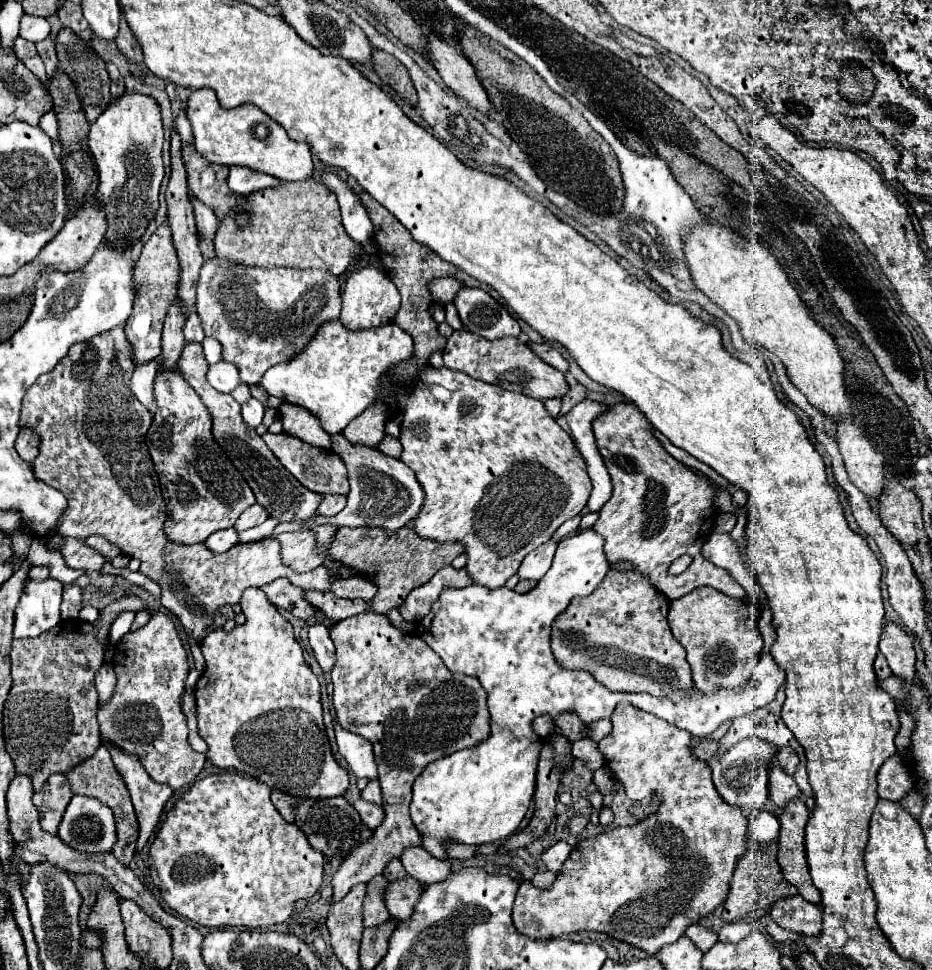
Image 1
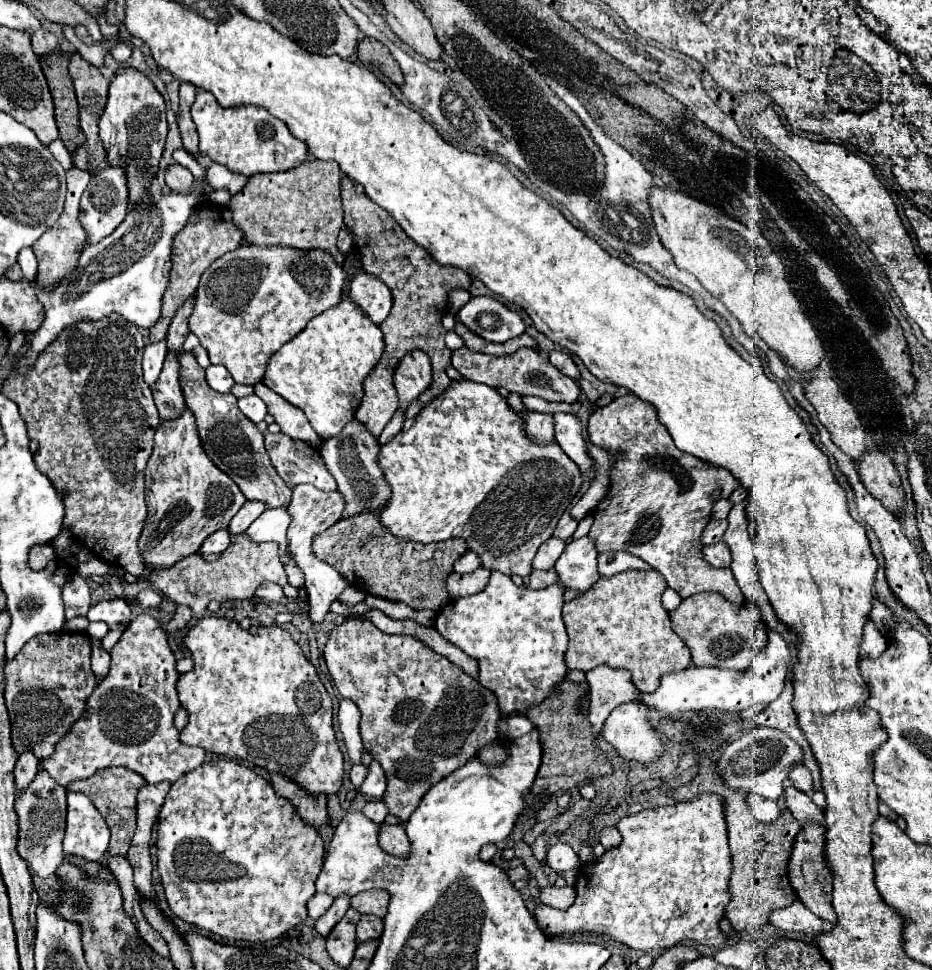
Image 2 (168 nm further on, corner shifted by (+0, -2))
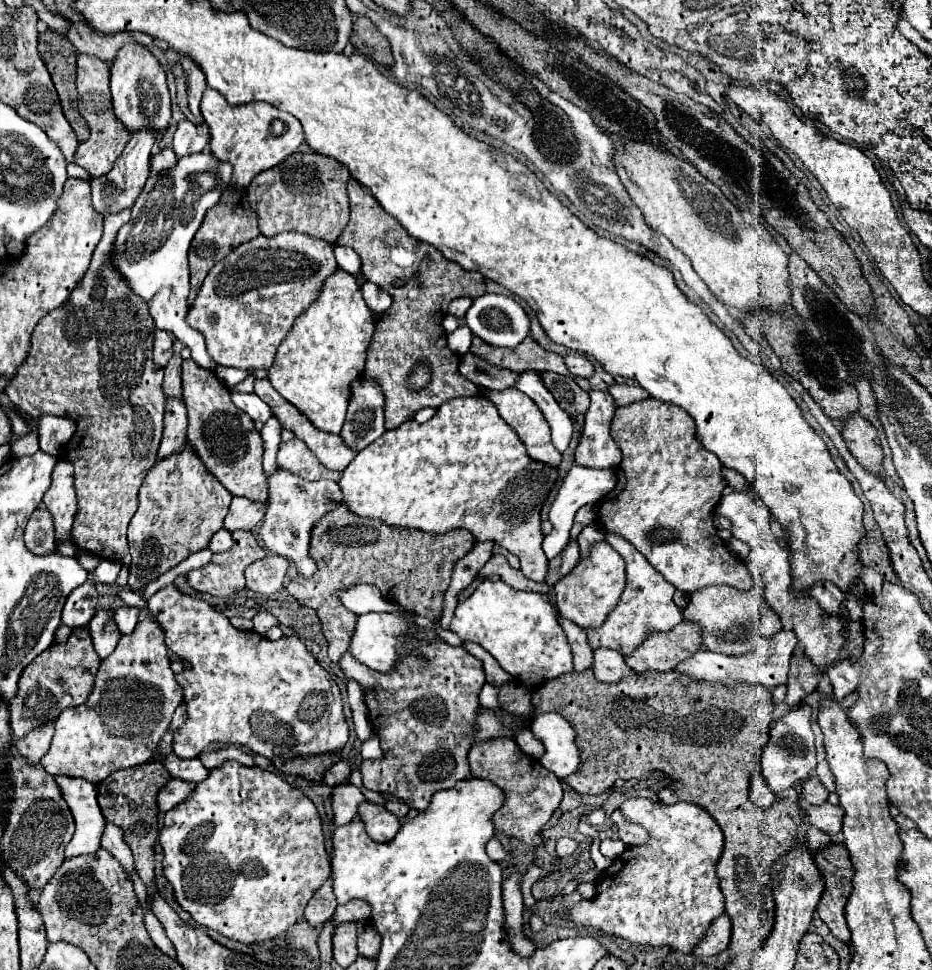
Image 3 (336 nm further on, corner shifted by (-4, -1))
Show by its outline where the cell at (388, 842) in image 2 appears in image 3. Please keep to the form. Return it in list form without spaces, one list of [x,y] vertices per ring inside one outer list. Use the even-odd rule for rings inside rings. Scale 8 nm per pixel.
[[[362,802],[358,808],[358,814],[366,824],[368,836],[376,842],[390,842],[400,830],[400,820],[378,804]]]

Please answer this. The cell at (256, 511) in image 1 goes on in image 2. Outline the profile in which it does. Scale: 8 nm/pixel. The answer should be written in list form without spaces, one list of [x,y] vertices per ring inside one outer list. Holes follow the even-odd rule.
[[[246,501],[244,507],[240,507],[240,511],[236,513],[236,517],[232,517],[232,521],[230,521],[230,525],[228,525],[228,531],[230,531],[232,535],[246,531],[246,529],[260,517],[260,513],[262,513],[264,509],[266,509],[264,503]]]

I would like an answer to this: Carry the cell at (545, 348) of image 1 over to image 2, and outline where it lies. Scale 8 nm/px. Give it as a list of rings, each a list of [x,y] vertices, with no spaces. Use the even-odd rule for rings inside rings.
[[[552,351],[552,353],[550,353],[550,363],[552,363],[556,369],[560,369],[564,375],[572,377],[572,379],[578,379],[578,377],[580,377],[580,371],[578,371],[576,363],[574,363],[572,357],[570,357],[568,353],[564,353],[564,351]]]

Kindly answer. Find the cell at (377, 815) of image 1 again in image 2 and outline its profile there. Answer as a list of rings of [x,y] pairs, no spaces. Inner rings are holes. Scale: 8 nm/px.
[[[376,799],[376,801],[368,801],[368,803],[364,805],[362,813],[364,813],[366,817],[370,817],[374,823],[380,825],[380,823],[384,823],[384,819],[386,819],[386,815],[388,815],[388,807],[386,807],[384,801]]]

